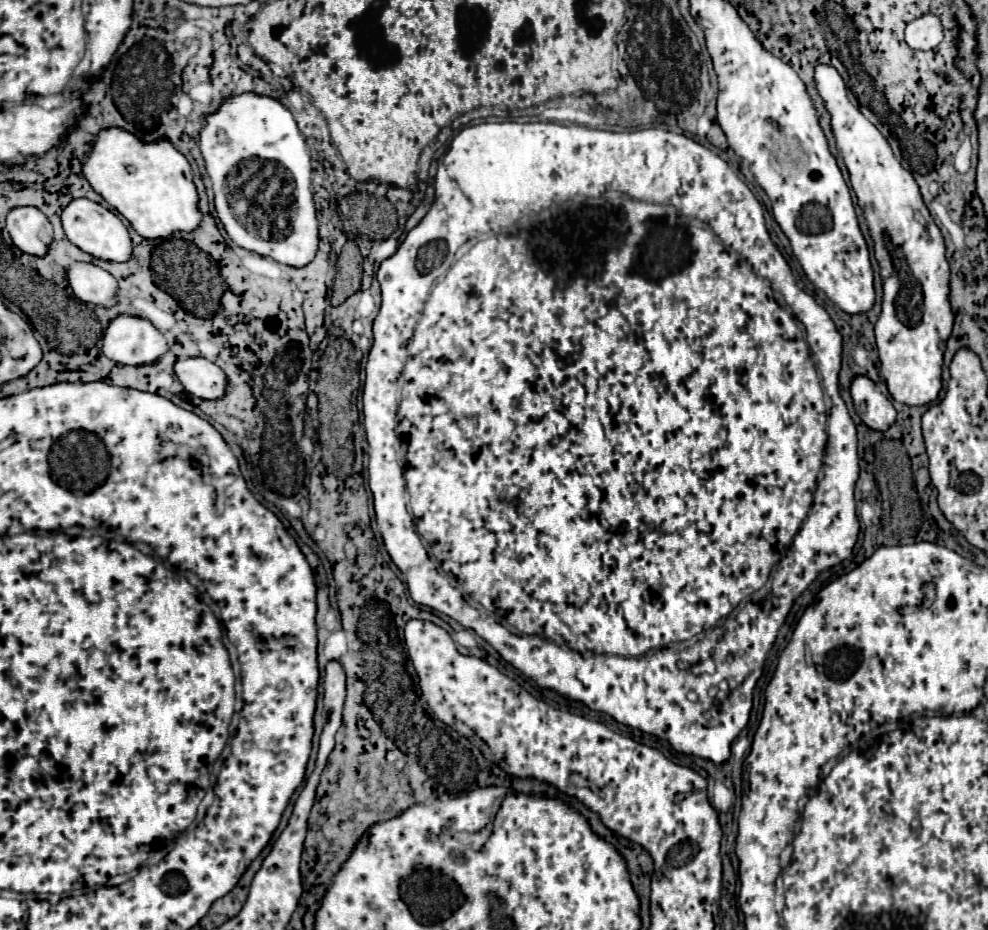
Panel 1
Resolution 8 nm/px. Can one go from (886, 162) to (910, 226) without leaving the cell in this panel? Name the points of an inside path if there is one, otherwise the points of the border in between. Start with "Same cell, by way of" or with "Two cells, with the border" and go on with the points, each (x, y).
Same cell, by way of (893, 196)

